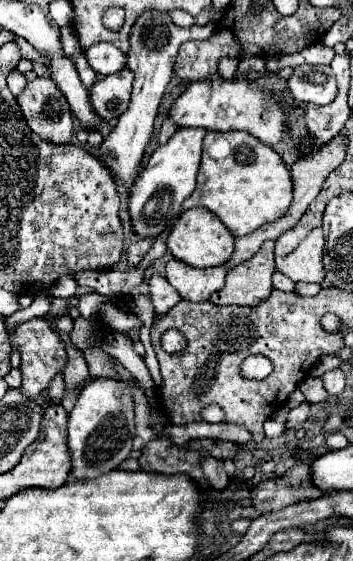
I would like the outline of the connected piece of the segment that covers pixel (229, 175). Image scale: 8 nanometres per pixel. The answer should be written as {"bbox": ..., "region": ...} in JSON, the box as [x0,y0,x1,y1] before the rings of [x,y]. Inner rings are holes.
{"bbox":[182,132,294,236],"region":[[[208,132],[208,136],[212,136],[212,140],[228,140],[232,150],[224,160],[214,160],[204,148],[196,190],[186,198],[182,210],[204,206],[214,212],[234,236],[246,236],[258,230],[262,224],[282,218],[292,204],[294,184],[290,176],[290,166],[286,166],[280,154],[248,132]]]}

